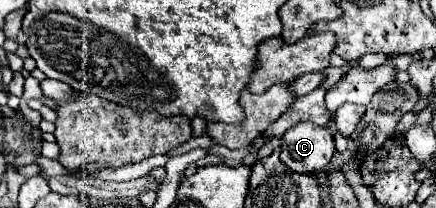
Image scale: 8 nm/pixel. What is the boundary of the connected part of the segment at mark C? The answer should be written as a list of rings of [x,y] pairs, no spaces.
[[[302,123],[290,127],[282,137],[282,163],[296,173],[322,171],[330,163],[332,155],[334,139],[326,127]]]

